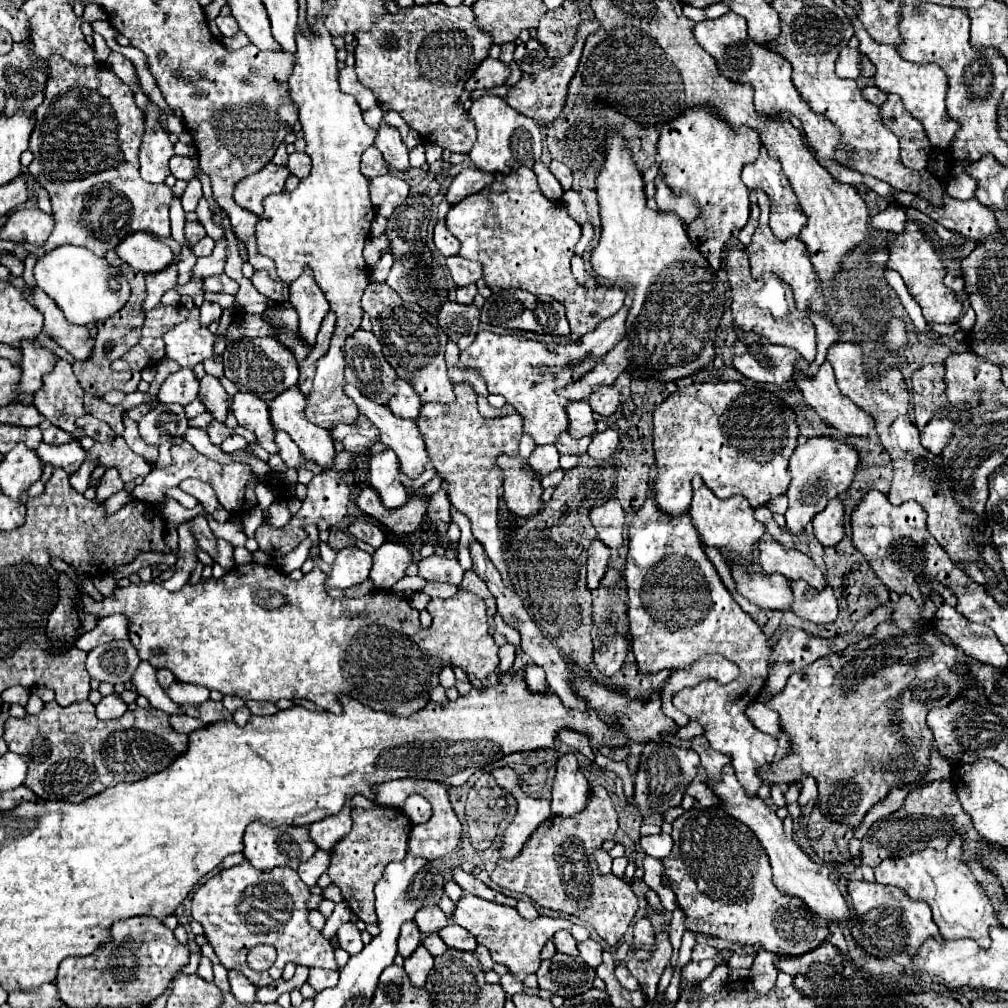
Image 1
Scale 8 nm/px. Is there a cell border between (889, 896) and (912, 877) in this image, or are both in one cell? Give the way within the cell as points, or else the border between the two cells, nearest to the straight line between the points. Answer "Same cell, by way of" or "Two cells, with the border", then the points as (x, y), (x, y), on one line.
Two cells, with the border (874, 882), (881, 883), (881, 885), (899, 887), (909, 897), (925, 901), (931, 908), (932, 918), (938, 927), (940, 939)

